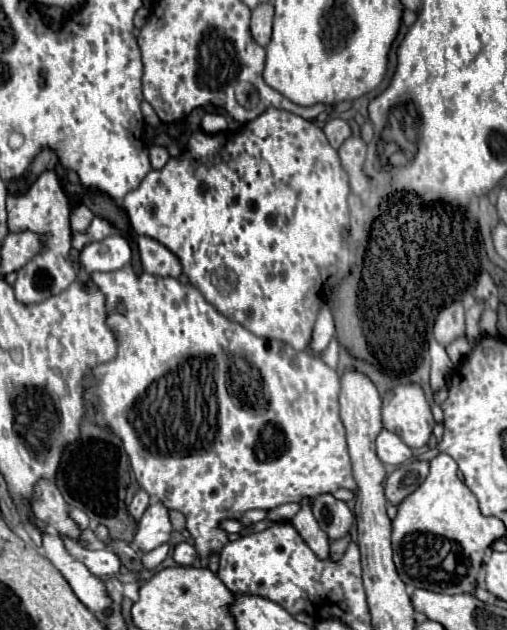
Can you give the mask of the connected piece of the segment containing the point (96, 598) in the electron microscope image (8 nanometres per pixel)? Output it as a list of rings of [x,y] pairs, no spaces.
[[[44,534],[44,552],[46,558],[62,572],[62,576],[72,586],[74,594],[80,598],[80,602],[90,608],[92,612],[104,614],[110,608],[110,598],[106,596],[104,584],[88,572],[86,566],[76,562],[64,548],[58,534]]]

